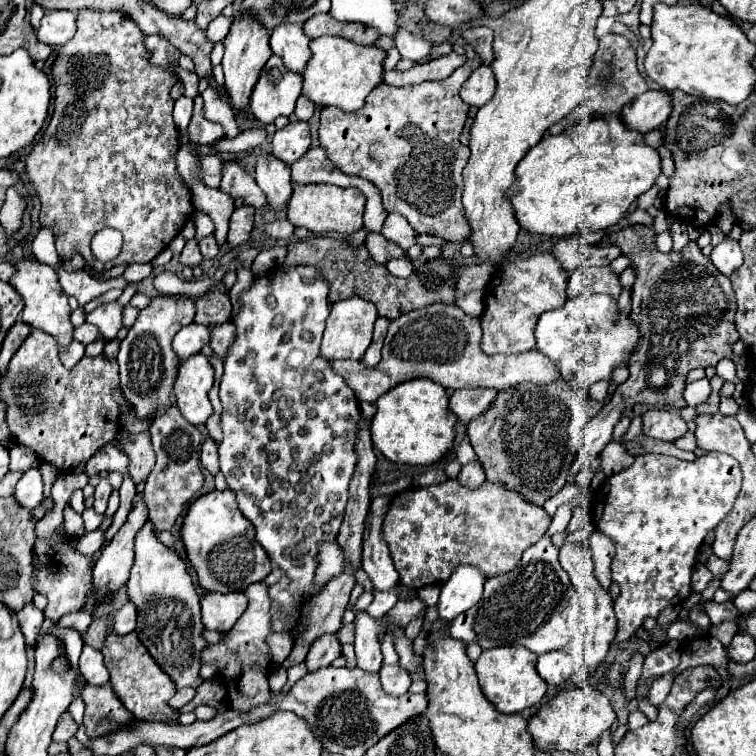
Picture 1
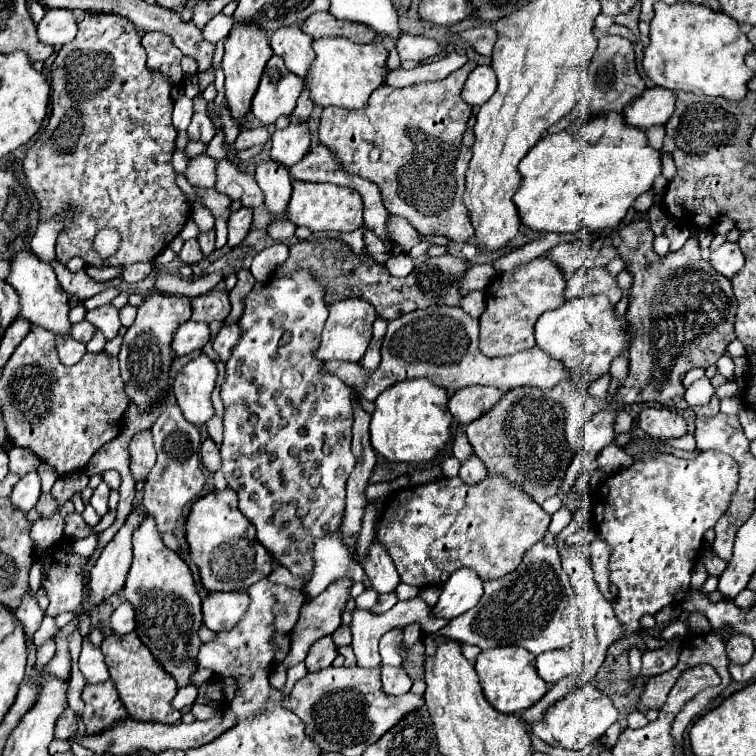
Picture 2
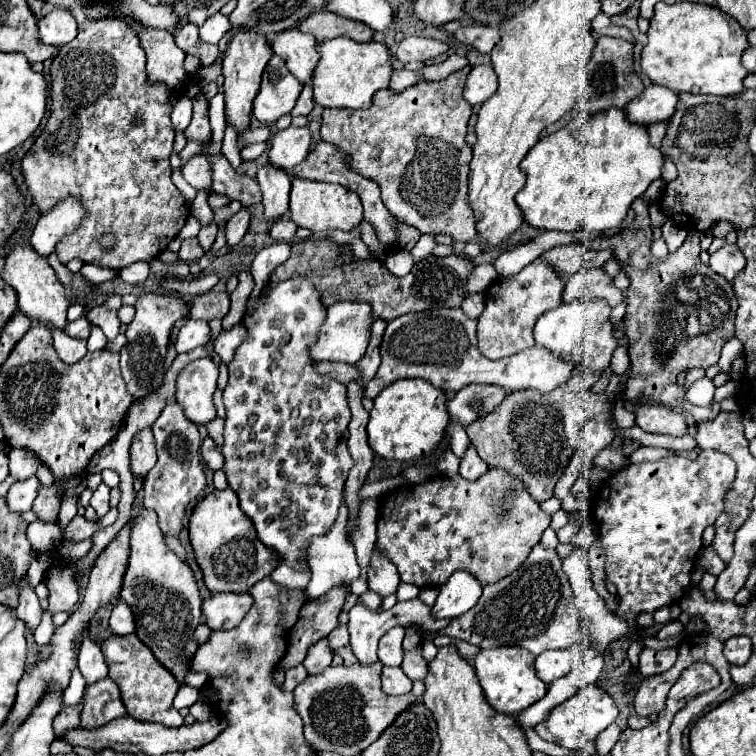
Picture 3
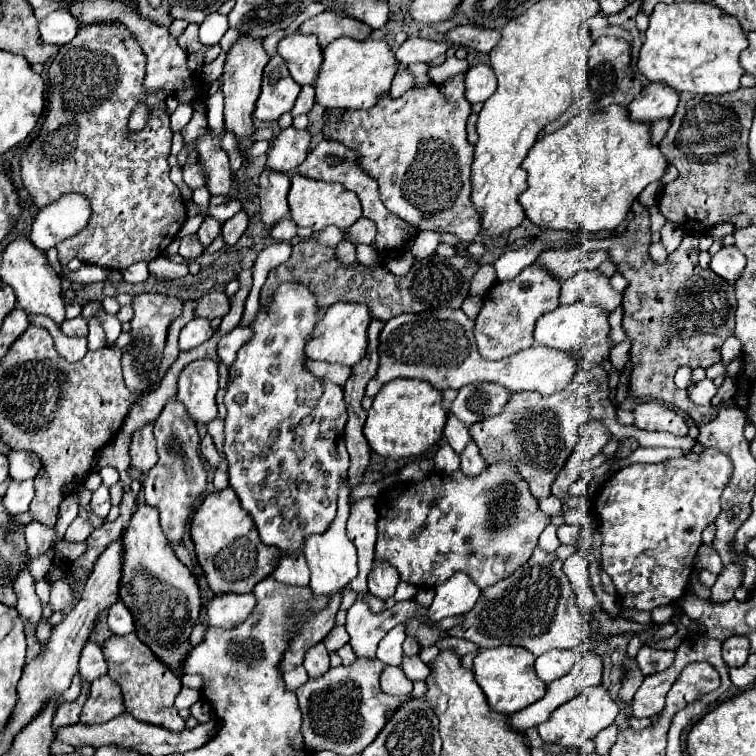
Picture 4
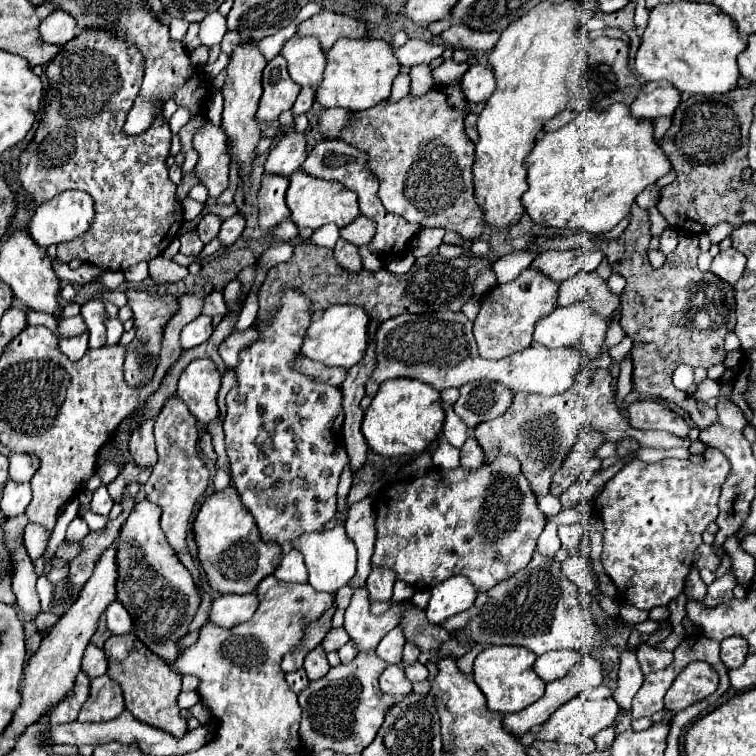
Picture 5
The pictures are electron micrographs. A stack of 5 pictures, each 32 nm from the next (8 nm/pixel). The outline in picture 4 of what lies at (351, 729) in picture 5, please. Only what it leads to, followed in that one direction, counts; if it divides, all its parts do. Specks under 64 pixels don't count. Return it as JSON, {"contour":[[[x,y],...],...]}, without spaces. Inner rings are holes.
{"contour":[[[356,658],[350,666],[330,668],[320,678],[310,678],[302,688],[298,688],[298,706],[302,710],[302,736],[306,748],[314,752],[332,750],[336,754],[360,754],[394,710],[402,704],[396,696],[382,692],[380,672],[384,662],[378,658]]]}

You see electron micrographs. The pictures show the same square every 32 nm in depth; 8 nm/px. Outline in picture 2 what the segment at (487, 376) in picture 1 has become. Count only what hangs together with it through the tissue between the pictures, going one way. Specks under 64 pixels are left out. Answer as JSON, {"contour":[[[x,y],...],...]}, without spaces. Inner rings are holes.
{"contour":[[[430,306],[424,310],[414,310],[388,322],[388,332],[382,342],[382,362],[374,374],[366,374],[360,364],[338,360],[324,362],[324,370],[340,376],[344,384],[352,384],[354,388],[358,388],[358,392],[366,400],[376,400],[376,396],[384,388],[400,380],[422,376],[444,390],[460,390],[472,384],[484,384],[496,386],[504,392],[522,386],[548,390],[560,384],[560,380],[568,378],[568,372],[564,372],[564,364],[560,364],[560,360],[552,360],[552,356],[548,356],[538,346],[518,352],[514,356],[486,358],[478,350],[478,320],[470,318],[462,308],[450,306]]]}

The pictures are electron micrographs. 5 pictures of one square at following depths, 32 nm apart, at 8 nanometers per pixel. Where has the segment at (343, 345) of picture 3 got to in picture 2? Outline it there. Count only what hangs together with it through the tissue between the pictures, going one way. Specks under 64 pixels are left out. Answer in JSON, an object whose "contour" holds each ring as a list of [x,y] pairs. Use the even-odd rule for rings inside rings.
{"contour":[[[342,300],[330,306],[330,316],[322,330],[320,346],[316,348],[314,356],[322,362],[326,360],[344,360],[344,362],[358,362],[372,338],[372,324],[376,320],[376,312],[372,310],[372,304],[364,300]]]}

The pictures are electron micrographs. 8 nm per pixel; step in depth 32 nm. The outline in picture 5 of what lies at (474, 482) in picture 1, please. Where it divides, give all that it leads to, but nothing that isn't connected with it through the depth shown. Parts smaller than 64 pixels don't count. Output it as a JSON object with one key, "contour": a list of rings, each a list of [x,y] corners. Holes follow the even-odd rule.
{"contour":[[[470,432],[468,440],[464,442],[464,448],[460,448],[460,464],[466,468],[480,468],[484,464],[484,452],[480,452],[480,444],[476,436]]]}

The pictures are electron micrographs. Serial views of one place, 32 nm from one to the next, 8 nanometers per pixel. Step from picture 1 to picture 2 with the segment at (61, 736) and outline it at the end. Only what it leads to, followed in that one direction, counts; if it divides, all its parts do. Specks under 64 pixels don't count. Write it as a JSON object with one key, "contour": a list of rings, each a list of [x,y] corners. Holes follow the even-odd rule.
{"contour":[[[66,708],[64,714],[60,714],[60,718],[56,720],[56,740],[68,740],[74,732],[78,730],[78,720],[72,708]]]}

